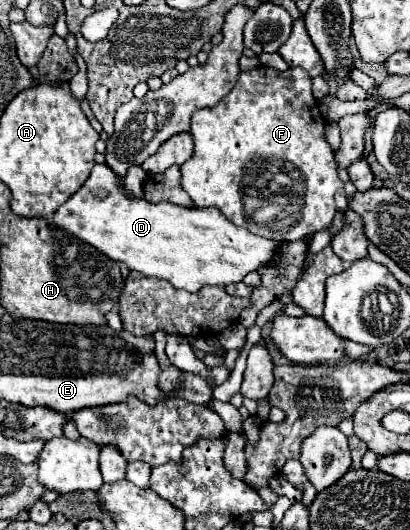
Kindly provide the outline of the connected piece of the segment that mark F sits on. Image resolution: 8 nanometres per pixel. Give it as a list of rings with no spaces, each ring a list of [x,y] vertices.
[[[259,65],[255,69],[241,71],[239,81],[233,87],[233,91],[227,97],[223,97],[215,107],[205,107],[205,109],[193,113],[191,135],[193,135],[193,141],[195,141],[195,151],[193,151],[193,157],[187,163],[181,165],[181,187],[189,193],[189,197],[193,199],[193,203],[197,207],[217,207],[231,223],[245,227],[251,233],[263,235],[263,237],[273,239],[273,241],[297,241],[297,239],[303,239],[303,237],[311,237],[319,229],[331,225],[333,215],[337,211],[333,195],[339,187],[343,187],[343,183],[337,175],[337,163],[333,161],[333,149],[325,139],[325,119],[319,111],[319,105],[317,105],[317,99],[313,97],[311,87],[313,87],[313,81],[311,81],[307,71],[301,71],[301,67],[277,71],[273,67]]]

